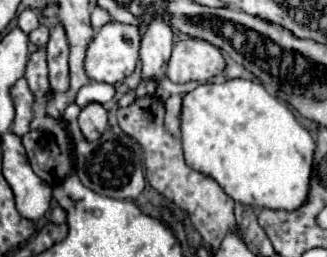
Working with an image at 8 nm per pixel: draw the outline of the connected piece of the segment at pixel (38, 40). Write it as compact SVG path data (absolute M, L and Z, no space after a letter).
M38 26L34 32L30 32L30 42L36 46L36 48L46 48L46 44L48 44L48 28L44 28L44 26Z

